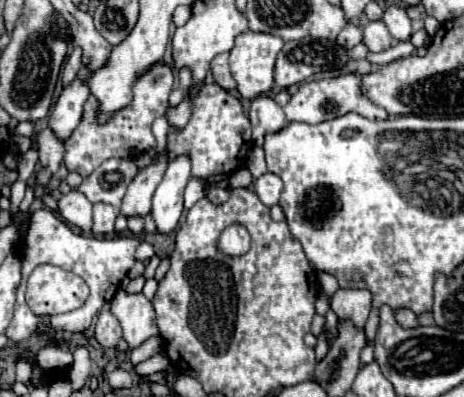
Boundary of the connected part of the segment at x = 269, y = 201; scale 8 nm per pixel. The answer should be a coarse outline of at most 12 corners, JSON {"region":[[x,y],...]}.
{"region":[[276,174],[254,180],[260,202],[274,206],[280,202],[282,180]]}

